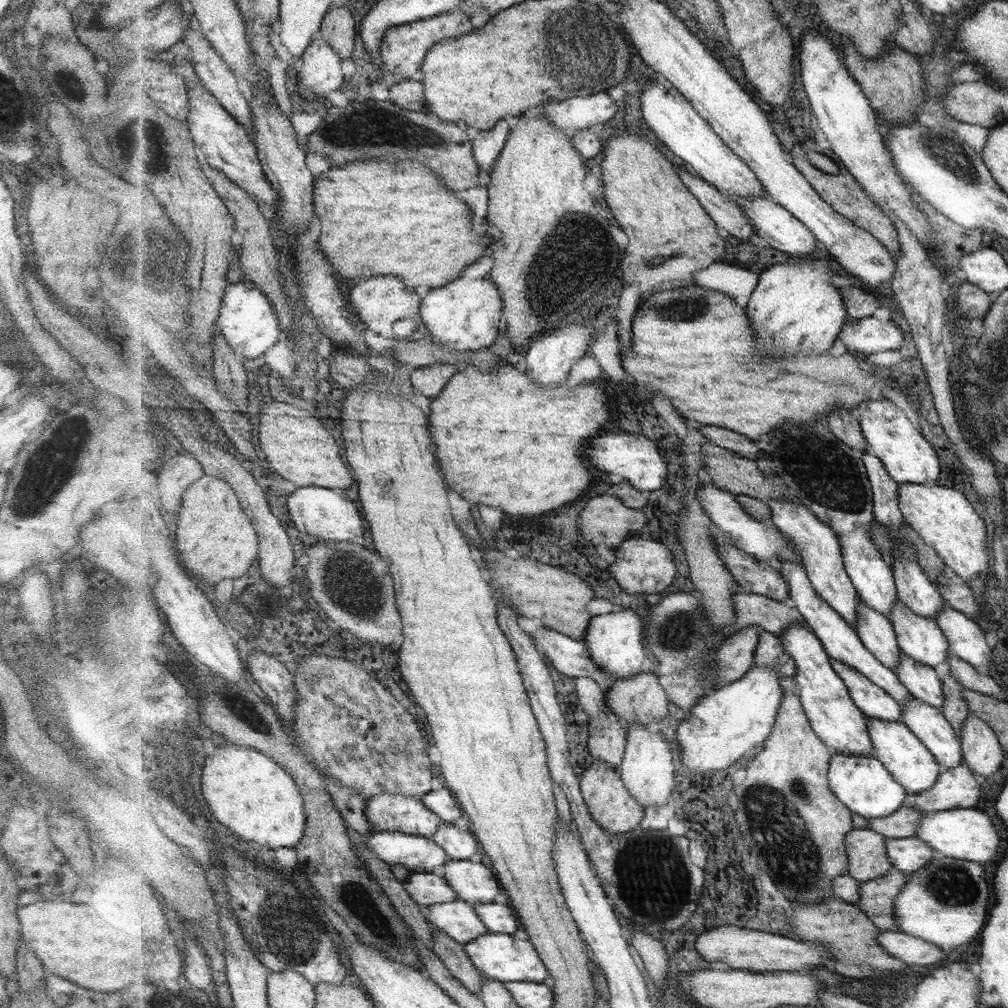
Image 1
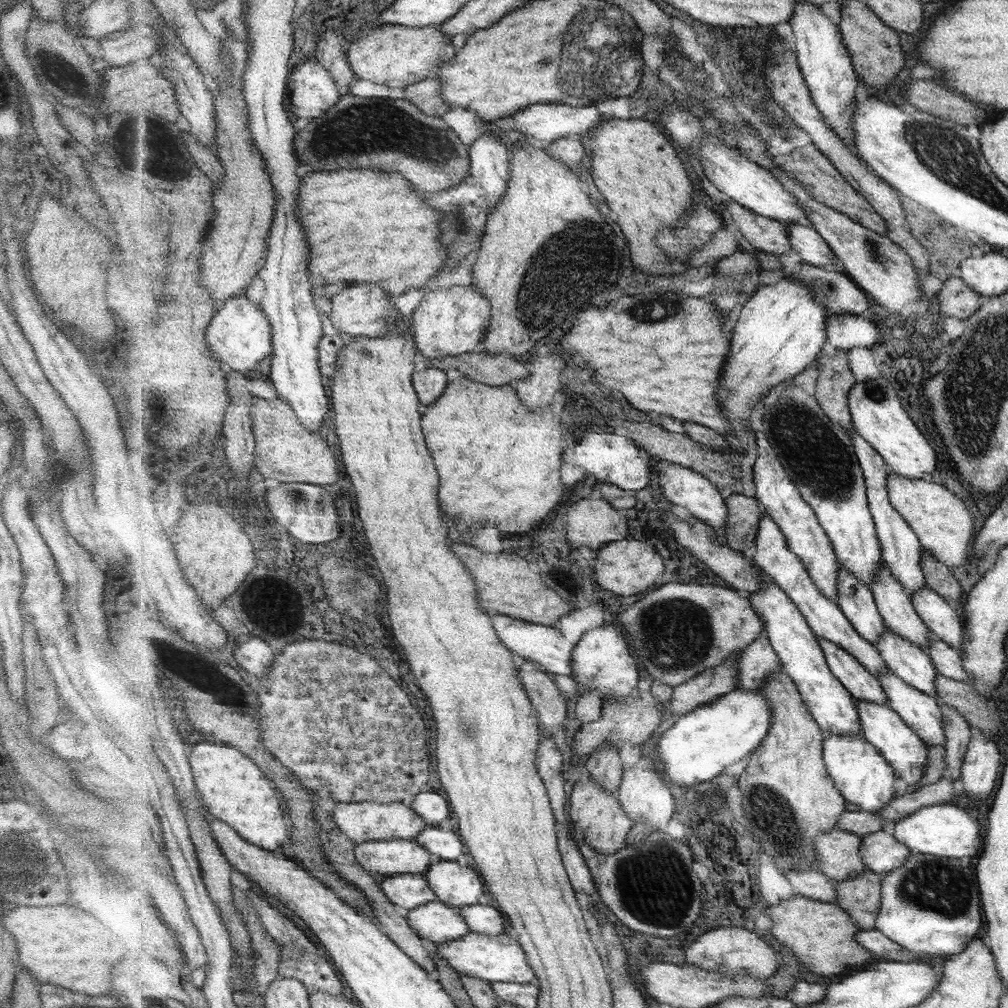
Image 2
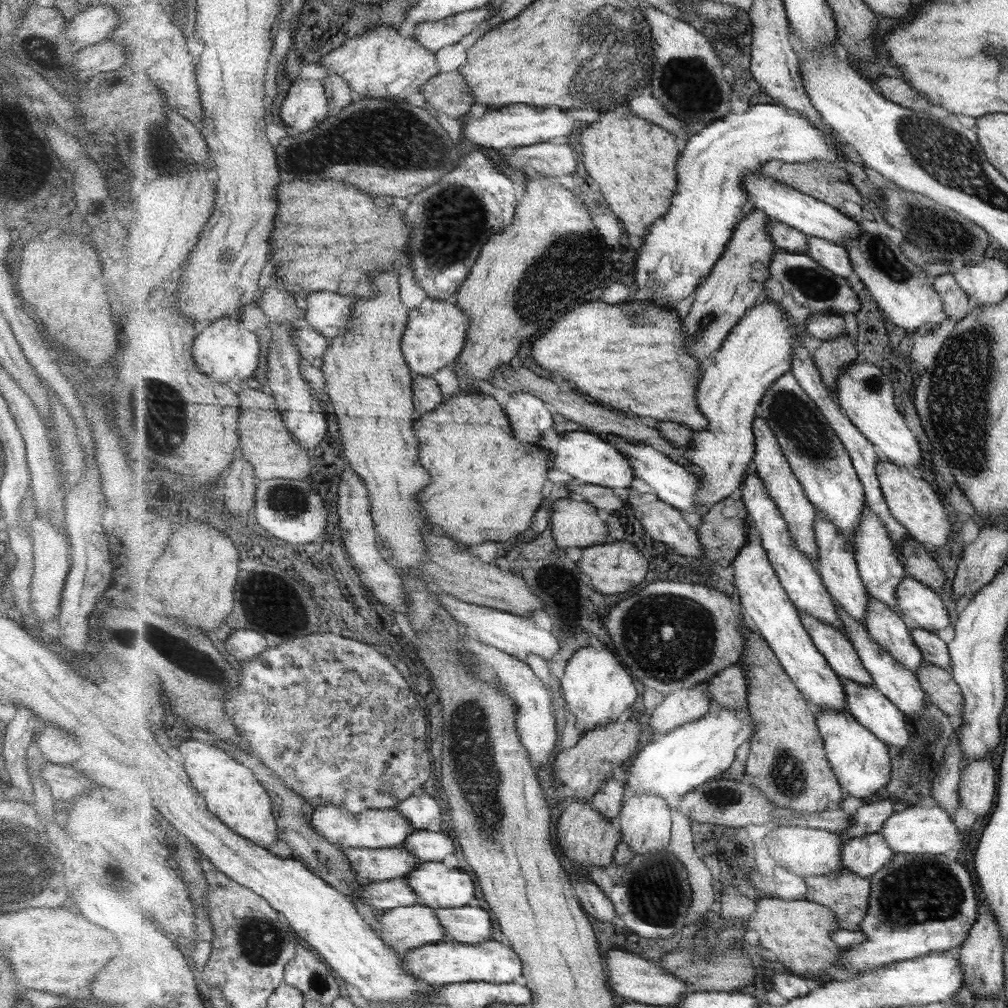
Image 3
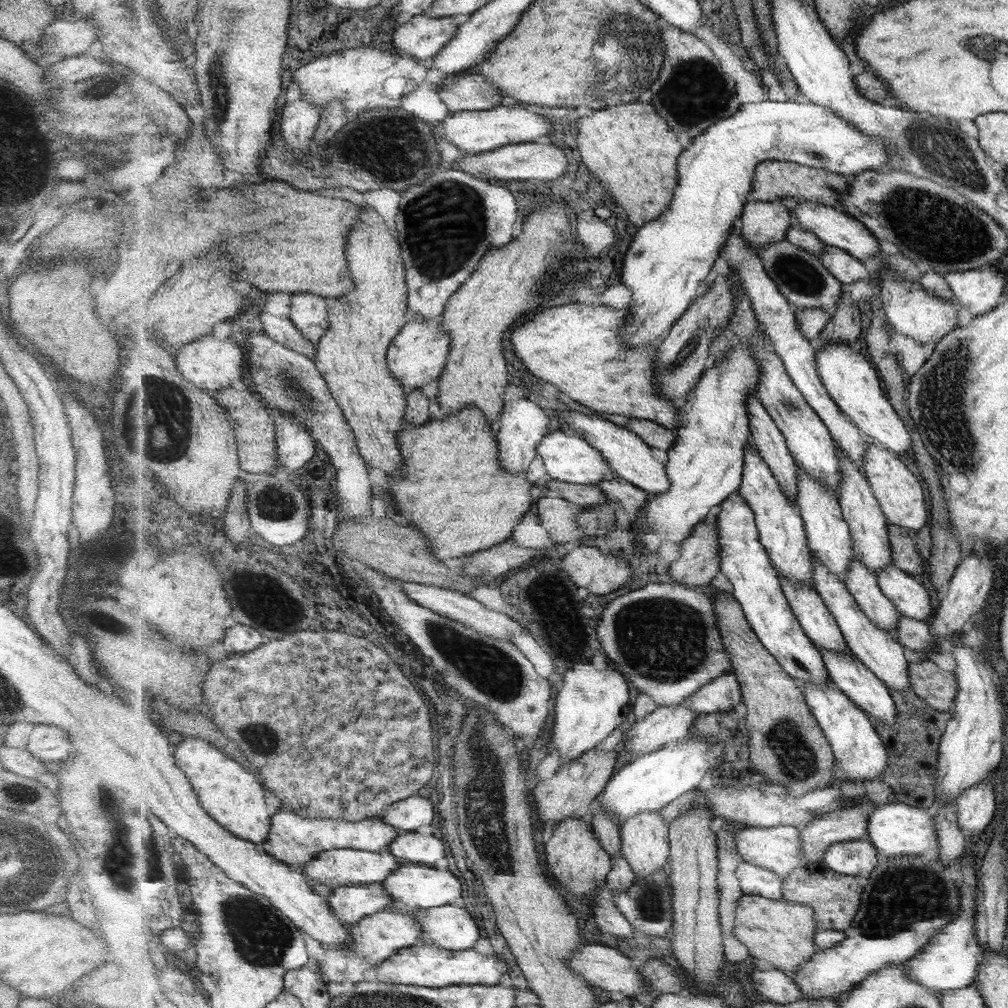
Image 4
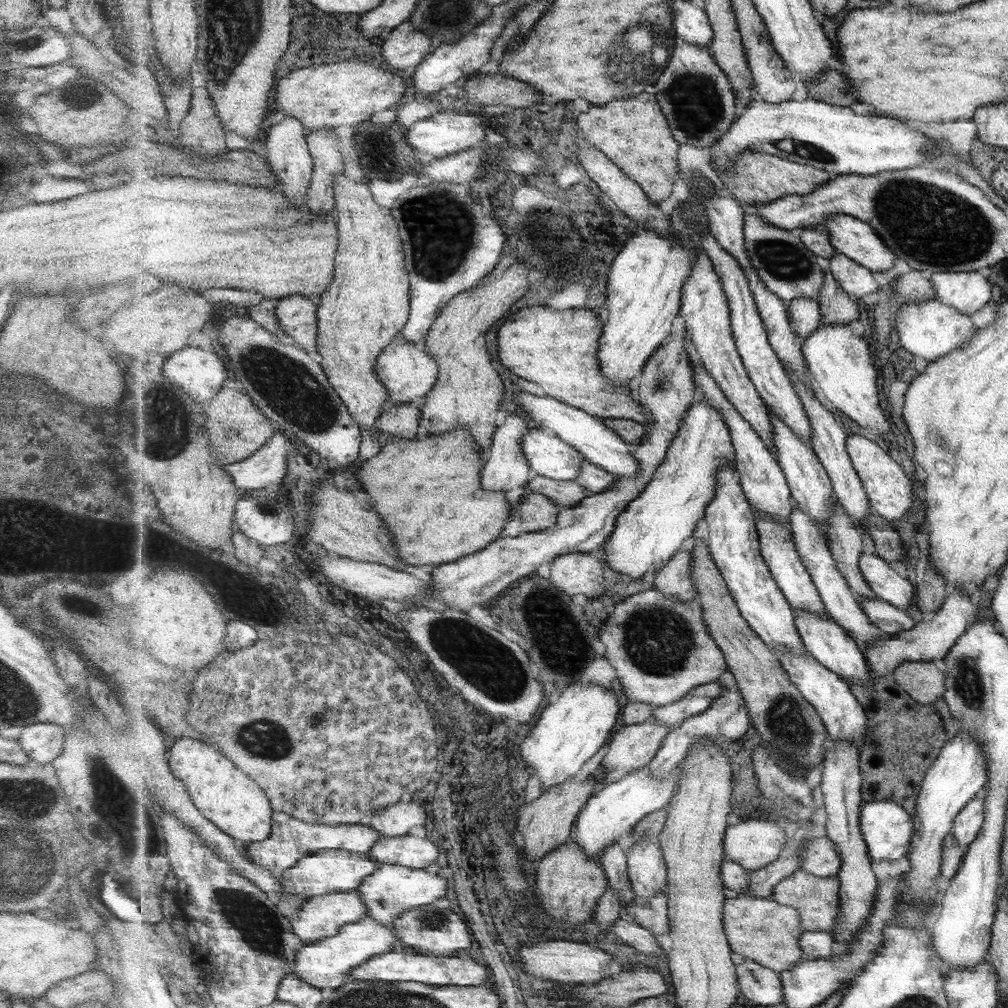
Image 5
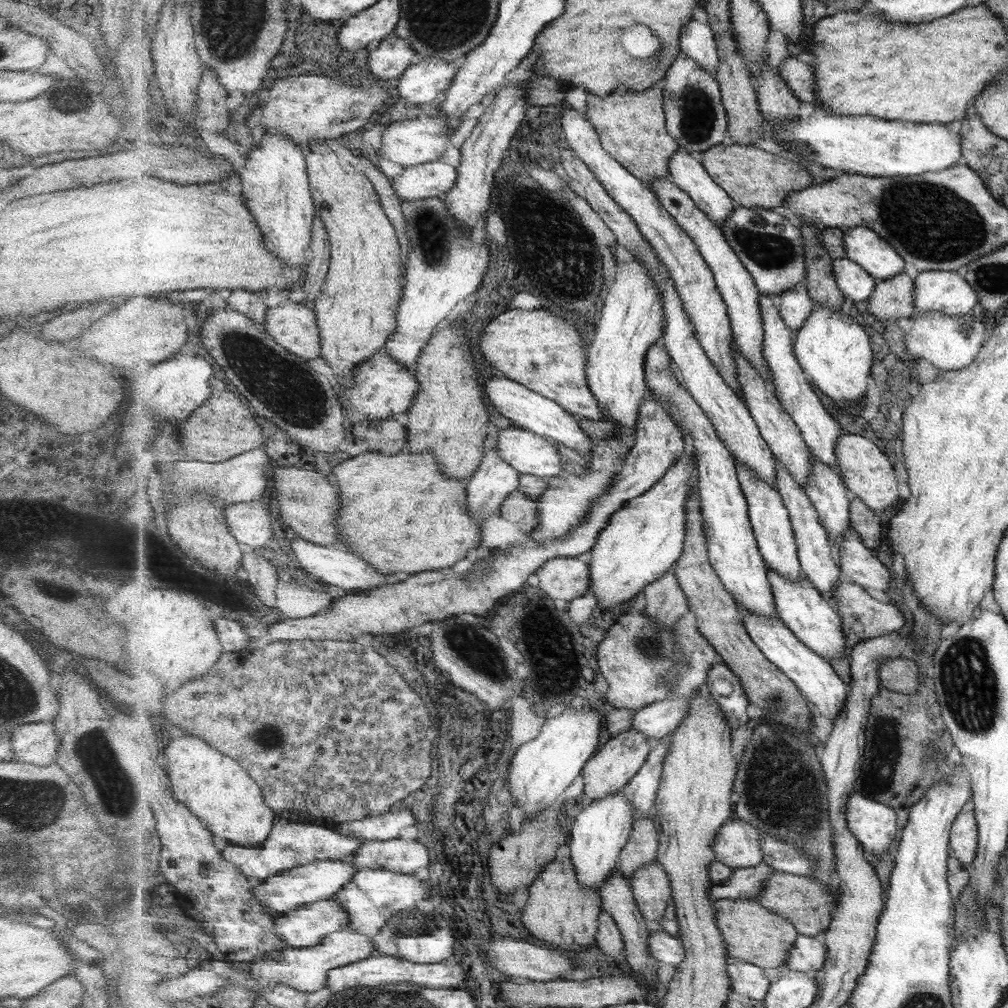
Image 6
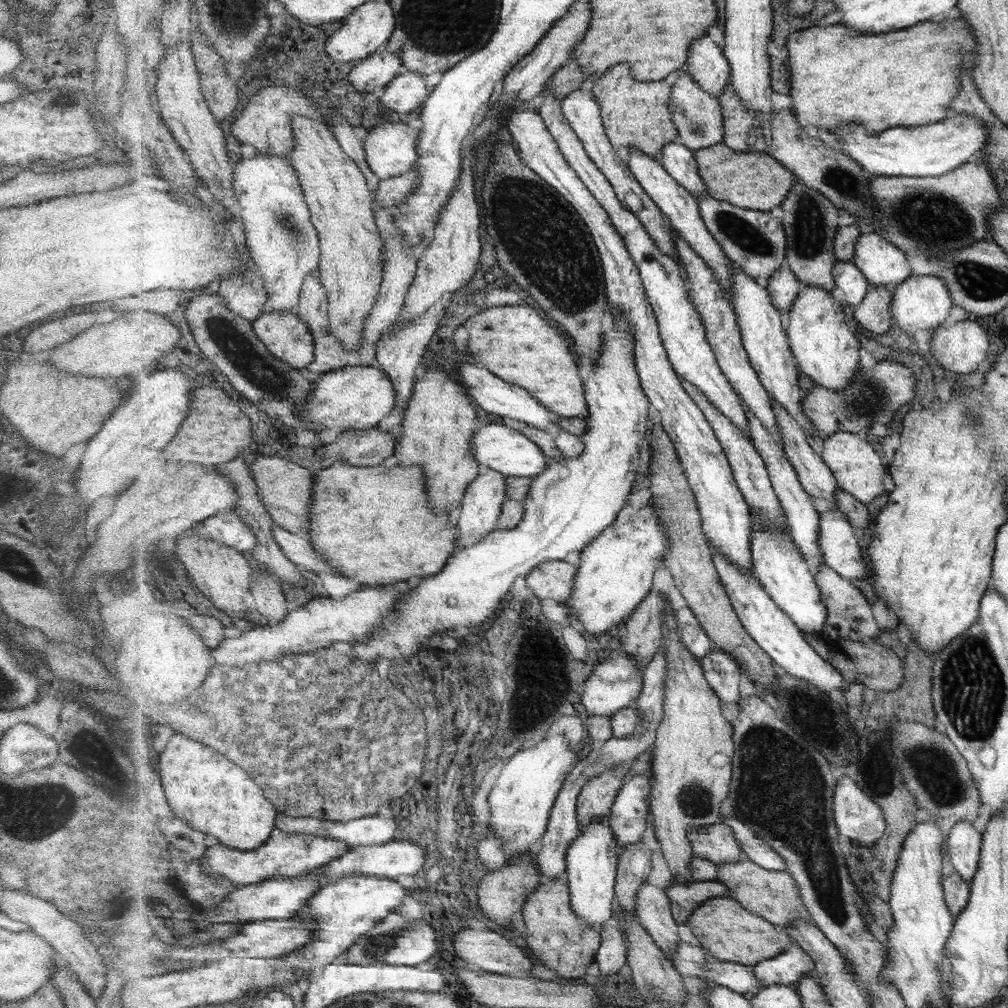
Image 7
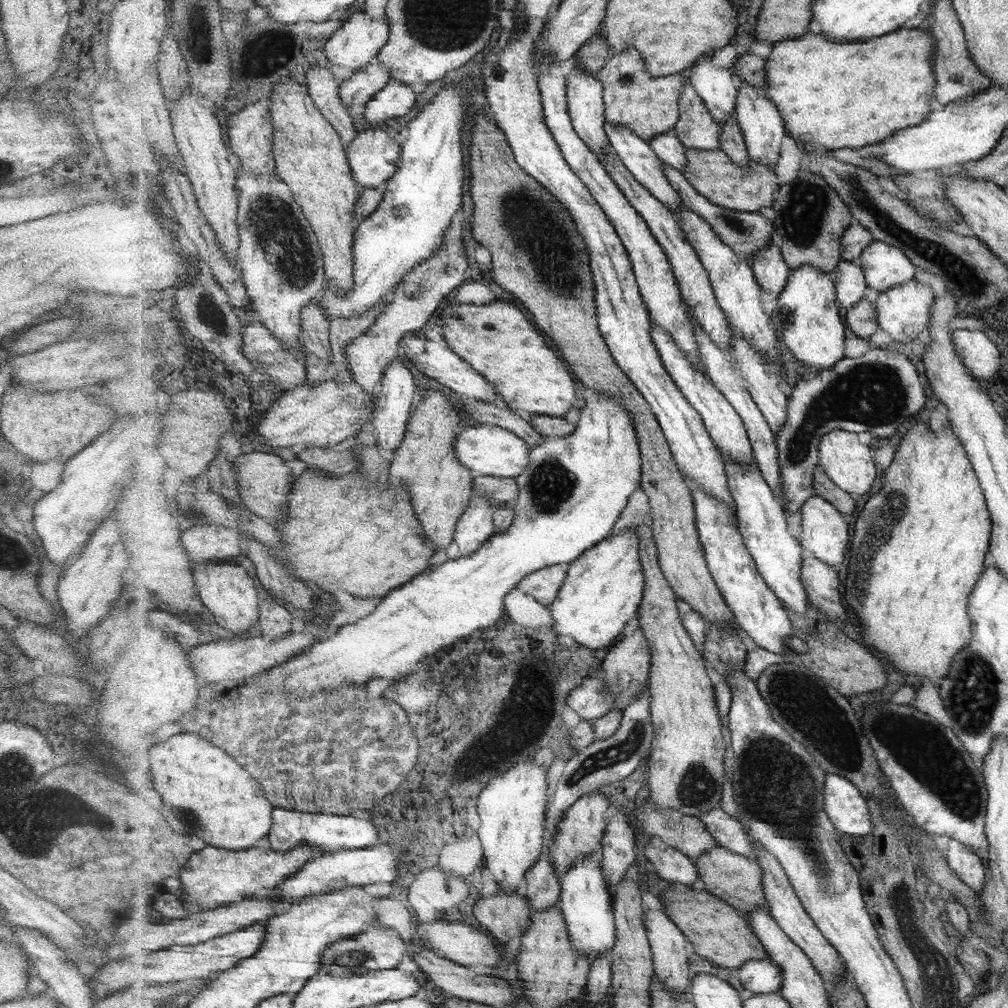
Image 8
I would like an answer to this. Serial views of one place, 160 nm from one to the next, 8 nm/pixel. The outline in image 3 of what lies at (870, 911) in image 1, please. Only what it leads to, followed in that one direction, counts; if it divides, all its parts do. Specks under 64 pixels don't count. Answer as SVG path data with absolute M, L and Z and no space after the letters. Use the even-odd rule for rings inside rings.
M843 867L826 875L808 876L804 879L809 887L806 898L833 910L836 914L839 929L861 930L861 925L864 924L865 920L864 916L869 910L869 897L872 896L871 878L863 878L860 874L855 874L855 871Z

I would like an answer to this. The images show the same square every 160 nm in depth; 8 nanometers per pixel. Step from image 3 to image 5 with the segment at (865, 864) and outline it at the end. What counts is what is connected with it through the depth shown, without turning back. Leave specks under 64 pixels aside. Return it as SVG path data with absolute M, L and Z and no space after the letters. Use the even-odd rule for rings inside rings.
M828 837L809 839L800 852L801 869L819 878L838 876L842 860L835 843Z

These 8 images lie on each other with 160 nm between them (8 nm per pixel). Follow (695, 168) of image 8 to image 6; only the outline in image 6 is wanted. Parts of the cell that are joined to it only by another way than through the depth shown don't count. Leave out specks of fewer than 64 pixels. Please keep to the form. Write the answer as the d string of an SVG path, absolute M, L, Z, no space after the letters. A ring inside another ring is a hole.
M721 143L713 148L702 153L702 162L709 175L715 179L720 186L729 193L733 201L737 205L746 206L747 208L777 208L777 206L785 206L787 197L793 193L799 193L801 190L806 190L812 185L815 185L813 175L805 167L801 166L799 162L788 160L780 154L771 154L766 152L763 148L757 148L753 144L737 144L727 145Z

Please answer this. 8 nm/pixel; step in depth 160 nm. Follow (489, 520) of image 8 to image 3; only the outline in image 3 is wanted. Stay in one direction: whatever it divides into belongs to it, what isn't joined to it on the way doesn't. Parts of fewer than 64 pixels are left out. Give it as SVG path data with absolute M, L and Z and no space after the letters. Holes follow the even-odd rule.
M528 392L512 393L505 405L504 411L509 415L512 429L519 442L539 444L549 428L553 428L553 413L547 409L548 403L541 397Z

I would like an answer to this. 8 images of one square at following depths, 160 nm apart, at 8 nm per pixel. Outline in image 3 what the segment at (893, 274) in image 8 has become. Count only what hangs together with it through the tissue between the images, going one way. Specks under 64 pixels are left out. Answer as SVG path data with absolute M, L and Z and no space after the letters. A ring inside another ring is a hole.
M753 173L745 177L745 192L755 209L763 209L773 220L785 222L809 237L815 236L845 247L861 235L860 224L853 221L849 215L843 214L837 207L813 198L812 195L796 190L795 187L785 185L785 182Z

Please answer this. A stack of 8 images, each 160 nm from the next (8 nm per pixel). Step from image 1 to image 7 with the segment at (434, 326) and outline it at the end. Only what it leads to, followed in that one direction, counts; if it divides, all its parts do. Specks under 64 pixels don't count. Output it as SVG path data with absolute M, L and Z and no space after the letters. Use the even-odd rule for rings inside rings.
M347 366L333 370L315 380L312 395L298 417L304 422L312 422L323 430L322 439L327 444L347 430L367 430L375 428L389 412L393 412L396 403L396 387L393 381L380 367Z

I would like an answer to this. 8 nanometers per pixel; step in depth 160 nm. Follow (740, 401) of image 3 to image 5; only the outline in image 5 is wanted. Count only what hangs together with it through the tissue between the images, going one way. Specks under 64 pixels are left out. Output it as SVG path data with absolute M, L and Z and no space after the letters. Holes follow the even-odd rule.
M695 402L685 415L680 432L673 445L669 447L667 458L657 468L654 477L649 481L638 499L629 503L628 509L617 517L616 529L611 538L604 544L606 566L618 573L626 574L631 579L641 579L657 562L667 563L679 553L683 542L693 536L697 522L705 518L708 504L716 497L716 474L723 467L733 466L736 451L732 443L732 431L728 423L708 402Z

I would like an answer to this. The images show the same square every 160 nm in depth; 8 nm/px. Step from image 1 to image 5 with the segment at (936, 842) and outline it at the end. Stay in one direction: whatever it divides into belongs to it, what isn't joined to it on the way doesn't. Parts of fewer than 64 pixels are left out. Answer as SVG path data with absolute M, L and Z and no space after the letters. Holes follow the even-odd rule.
M866 802L861 809L860 829L868 843L868 851L872 860L901 860L908 856L912 849L912 836L916 832L916 818L909 814L904 806L897 802Z

